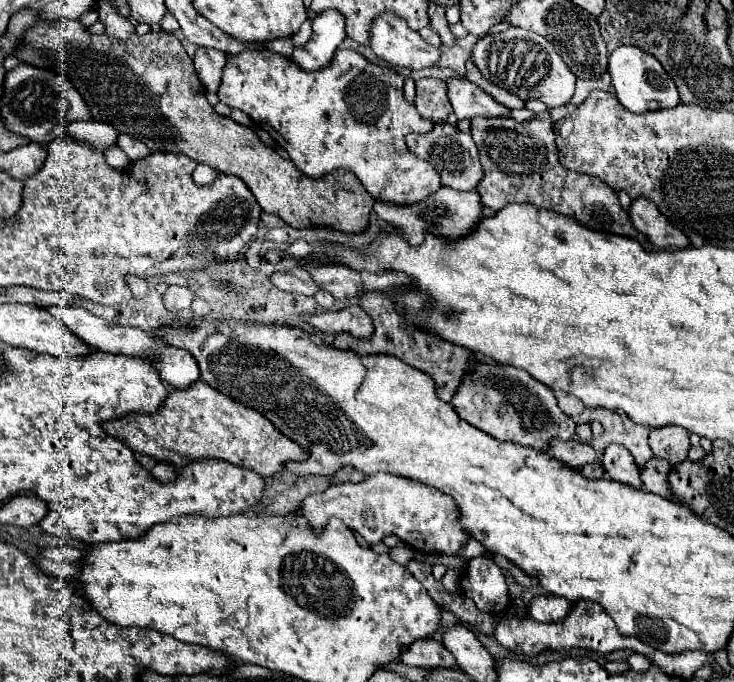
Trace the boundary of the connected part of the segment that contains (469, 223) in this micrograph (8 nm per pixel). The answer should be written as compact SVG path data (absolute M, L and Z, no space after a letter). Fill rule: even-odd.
M440 187L440 191L432 193L428 199L414 203L414 205L392 205L392 203L376 201L374 211L378 213L380 219L390 223L392 227L404 231L404 237L408 239L408 243L420 245L424 241L426 231L432 231L436 235L450 237L450 239L470 233L472 227L482 217L482 203L480 203L480 195L476 191L460 193L460 191L454 191L450 187Z

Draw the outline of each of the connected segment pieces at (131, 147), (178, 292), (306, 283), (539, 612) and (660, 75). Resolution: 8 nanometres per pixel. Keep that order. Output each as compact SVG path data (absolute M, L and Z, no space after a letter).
M118 133L116 145L120 145L120 147L126 151L126 155L128 155L132 161L144 159L144 157L148 155L148 147L146 147L146 145L144 145L140 139L136 139L136 137L132 137L132 135Z
M172 285L172 287L168 287L168 291L164 295L164 305L168 311L184 311L192 305L194 299L196 299L196 295L188 287Z
M294 267L292 271L276 271L270 275L270 283L280 291L288 293L300 293L308 297L318 293L318 287L314 285L312 277L302 267Z
M534 597L528 605L528 615L536 621L564 621L572 603L564 597Z
M622 45L610 53L610 63L608 63L608 73L612 79L614 93L628 111L632 113L644 113L644 111L656 111L656 109L666 109L666 107L676 107L680 103L676 85L668 77L668 73L662 69L662 65L648 53L644 53L638 47L632 45Z

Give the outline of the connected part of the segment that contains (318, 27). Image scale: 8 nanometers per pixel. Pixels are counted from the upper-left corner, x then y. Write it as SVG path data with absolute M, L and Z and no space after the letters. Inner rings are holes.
M324 11L312 21L312 37L304 45L294 47L292 61L304 71L324 69L344 39L344 17L338 11Z

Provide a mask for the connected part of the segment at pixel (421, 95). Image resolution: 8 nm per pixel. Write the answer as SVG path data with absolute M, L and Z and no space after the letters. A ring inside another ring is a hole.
M418 79L416 81L416 101L418 113L434 123L444 123L452 107L446 97L446 85L440 79Z

